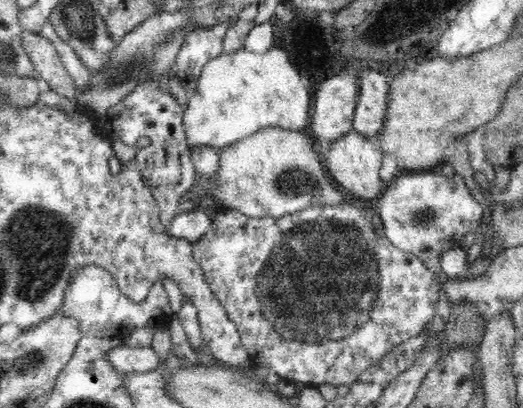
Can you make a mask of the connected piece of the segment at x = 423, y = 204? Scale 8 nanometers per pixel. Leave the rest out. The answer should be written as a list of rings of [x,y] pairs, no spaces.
[[[439,172],[400,174],[385,194],[374,201],[374,206],[383,219],[385,237],[391,244],[419,257],[436,276],[445,276],[439,258],[447,250],[460,246],[465,234],[479,231],[484,211],[459,174],[447,178]]]

